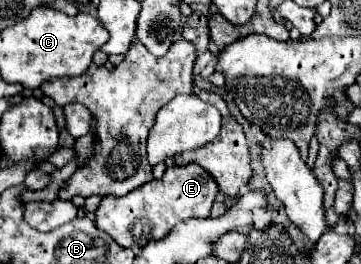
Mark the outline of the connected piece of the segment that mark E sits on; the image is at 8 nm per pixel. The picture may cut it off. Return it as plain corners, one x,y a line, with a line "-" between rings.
197,164
169,166
161,180
151,180
145,186
139,186
137,190
131,190
129,194
121,196
121,198
103,198
101,206
95,212
95,224
97,224
99,230
107,232
119,246
123,246
123,248
143,248
149,240
165,238
175,228
175,224
179,224
183,220
209,218
211,204
213,204
217,192
219,192
217,182
201,166
197,166

